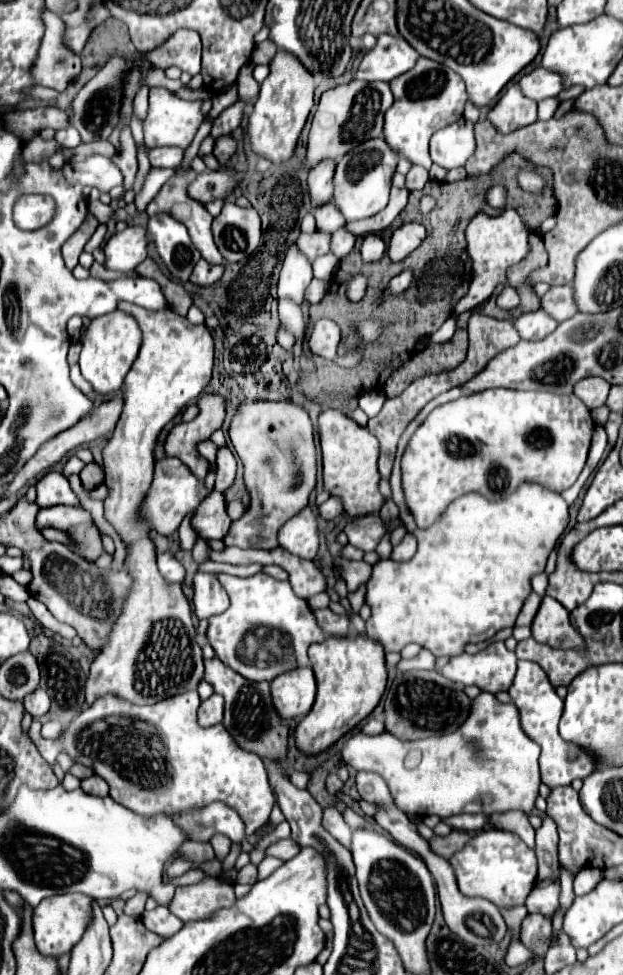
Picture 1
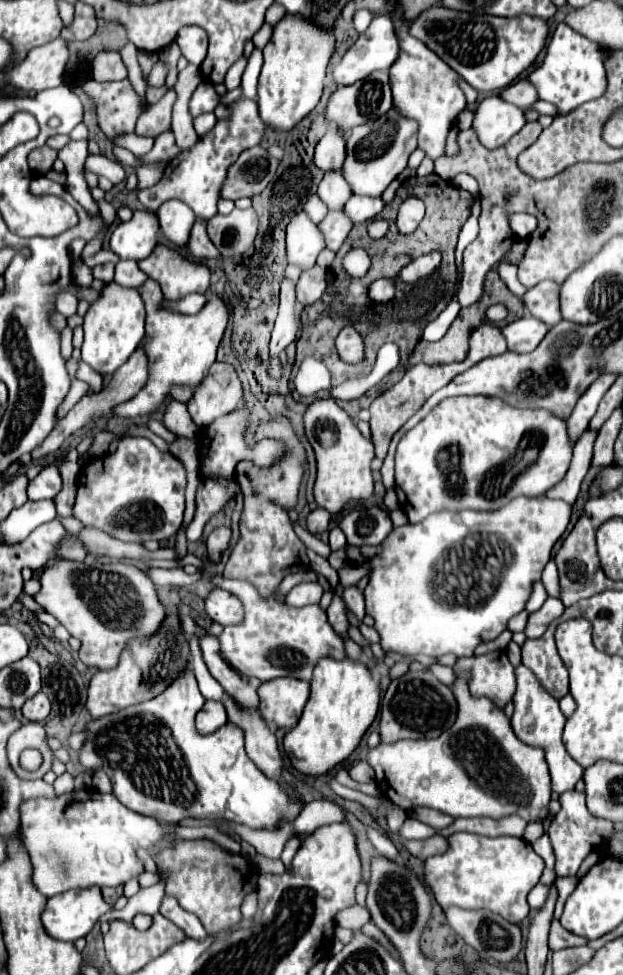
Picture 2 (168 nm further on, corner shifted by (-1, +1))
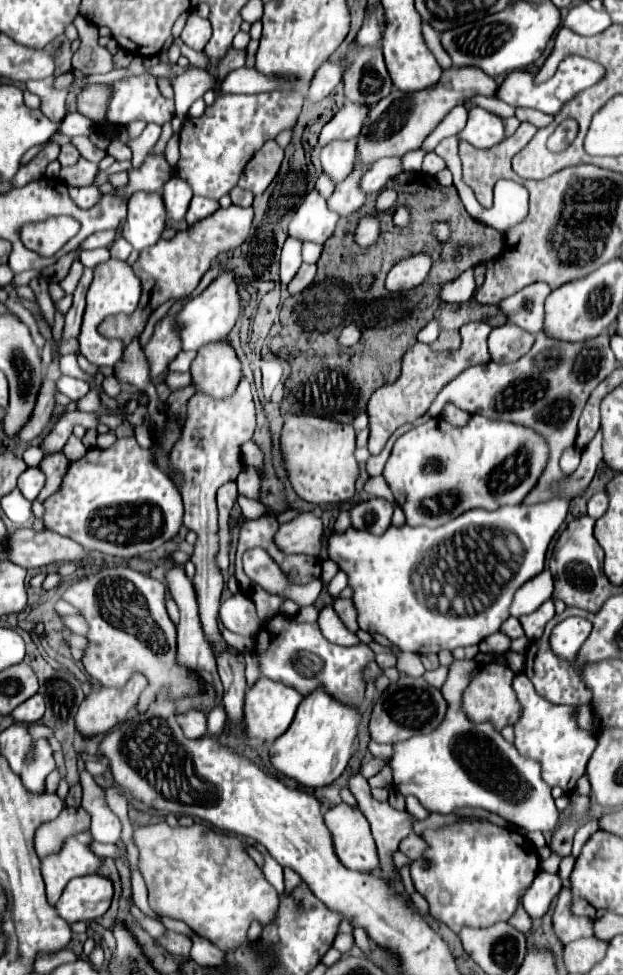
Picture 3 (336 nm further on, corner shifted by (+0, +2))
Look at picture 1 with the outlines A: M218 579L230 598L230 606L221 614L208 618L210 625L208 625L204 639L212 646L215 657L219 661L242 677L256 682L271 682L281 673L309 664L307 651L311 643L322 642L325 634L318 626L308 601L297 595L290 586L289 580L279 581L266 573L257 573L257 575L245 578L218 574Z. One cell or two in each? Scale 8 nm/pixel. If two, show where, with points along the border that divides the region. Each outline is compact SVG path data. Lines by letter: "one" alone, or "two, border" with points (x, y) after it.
A: one

